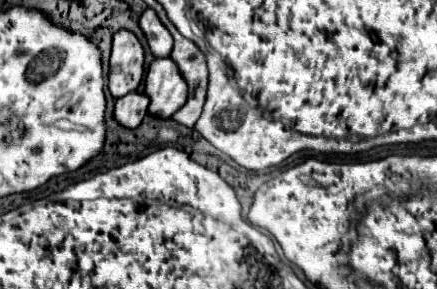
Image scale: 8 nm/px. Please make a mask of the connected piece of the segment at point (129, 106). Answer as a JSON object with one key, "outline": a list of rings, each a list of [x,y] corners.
{"outline":[[[133,92],[123,98],[117,98],[115,102],[115,118],[125,128],[137,128],[143,122],[143,116],[147,114],[149,98],[145,94]]]}

